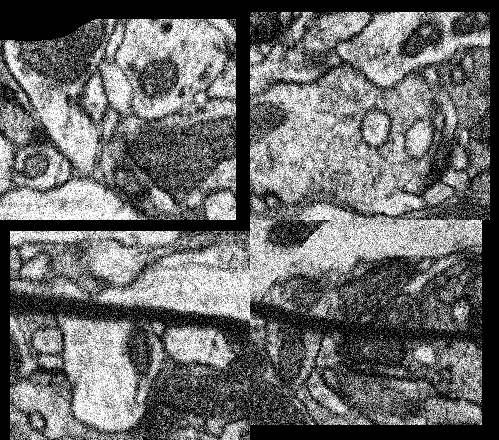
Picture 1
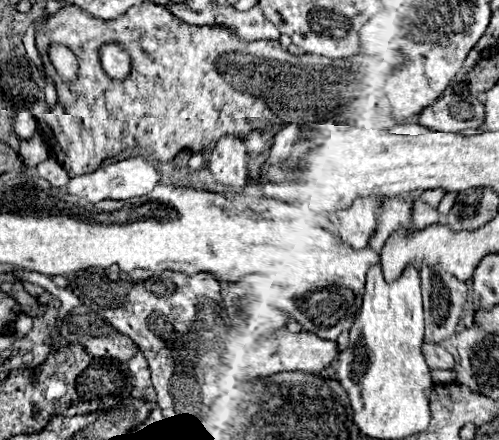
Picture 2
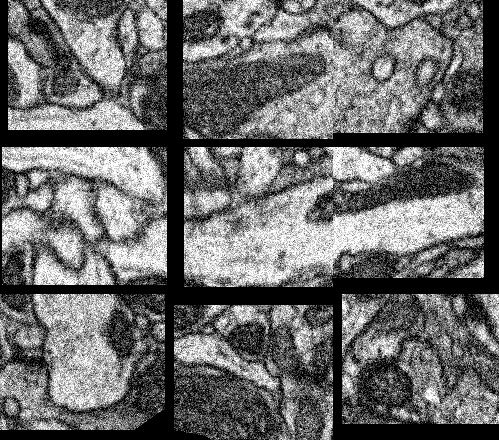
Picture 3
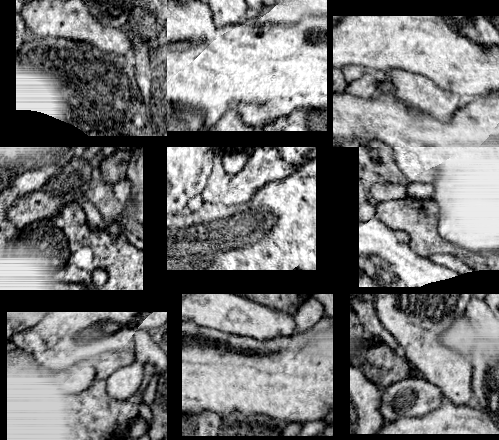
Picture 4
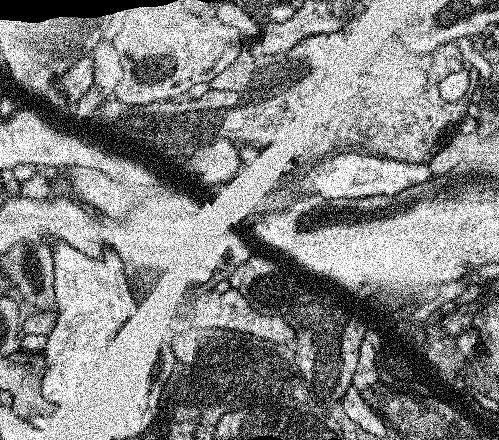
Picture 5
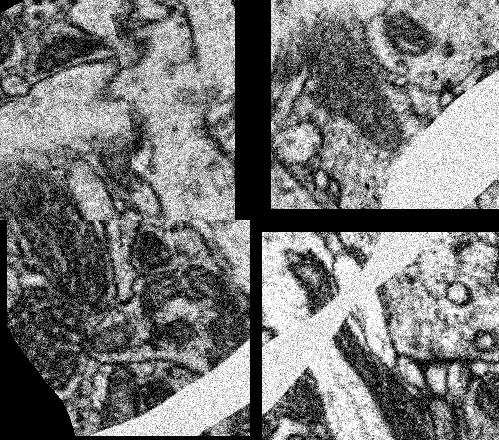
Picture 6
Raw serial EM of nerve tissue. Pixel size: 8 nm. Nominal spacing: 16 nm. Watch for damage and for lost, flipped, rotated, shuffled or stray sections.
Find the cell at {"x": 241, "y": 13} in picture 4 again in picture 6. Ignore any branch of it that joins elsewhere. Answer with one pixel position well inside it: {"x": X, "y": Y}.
{"x": 302, "y": 141}

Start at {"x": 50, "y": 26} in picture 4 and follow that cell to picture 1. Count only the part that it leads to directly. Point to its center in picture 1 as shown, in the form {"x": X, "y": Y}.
{"x": 192, "y": 343}

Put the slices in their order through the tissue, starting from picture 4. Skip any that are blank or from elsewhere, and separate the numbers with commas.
4, 5, 1, 2, 3, 6

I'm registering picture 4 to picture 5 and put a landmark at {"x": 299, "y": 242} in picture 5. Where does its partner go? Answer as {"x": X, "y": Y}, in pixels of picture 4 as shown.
{"x": 303, "y": 54}

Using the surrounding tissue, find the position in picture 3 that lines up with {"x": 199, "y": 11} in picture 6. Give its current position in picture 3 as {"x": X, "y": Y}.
{"x": 64, "y": 157}

